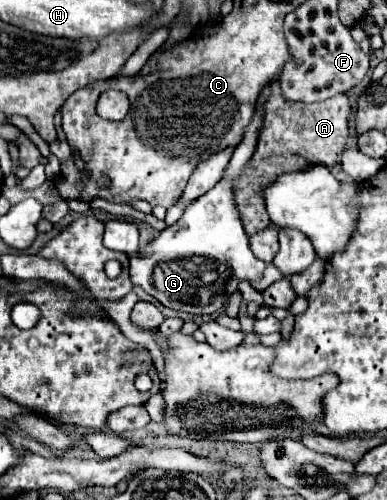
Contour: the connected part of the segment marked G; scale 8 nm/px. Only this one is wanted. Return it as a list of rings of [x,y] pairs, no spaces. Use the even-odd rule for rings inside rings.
[[[257,116],[245,134],[245,140],[235,148],[219,184],[189,204],[183,218],[165,228],[143,252],[131,256],[131,282],[155,296],[163,306],[195,316],[211,316],[225,306],[225,300],[243,280],[249,284],[259,284],[263,280],[267,264],[253,256],[235,202],[235,180],[253,156],[255,144]]]

